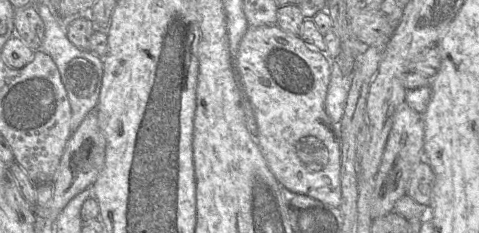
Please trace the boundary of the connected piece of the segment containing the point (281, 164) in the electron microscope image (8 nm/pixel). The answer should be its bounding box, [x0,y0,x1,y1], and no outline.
[237,25,342,208]

